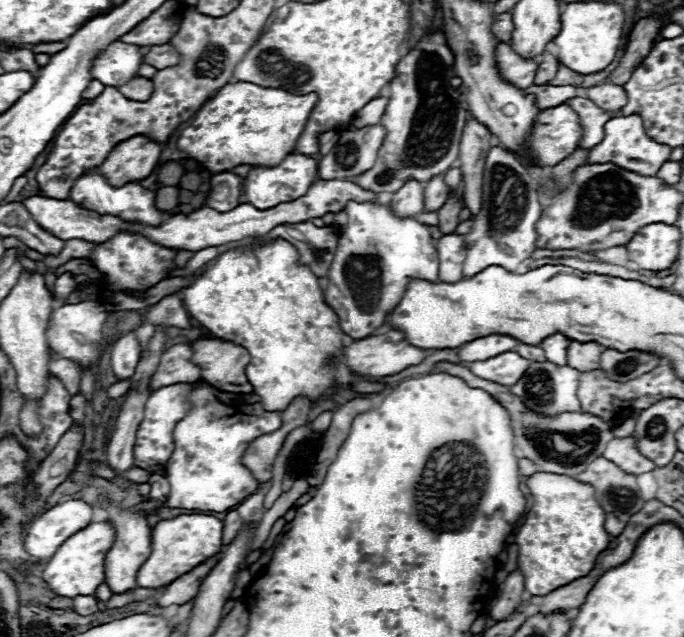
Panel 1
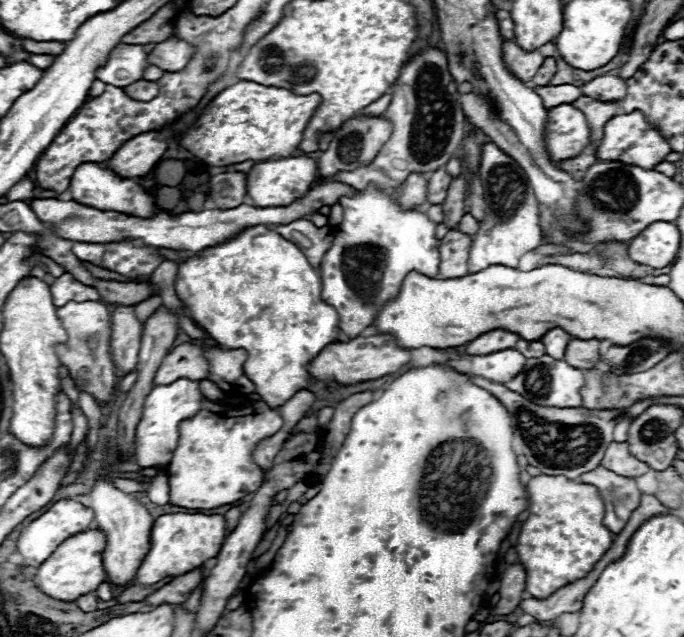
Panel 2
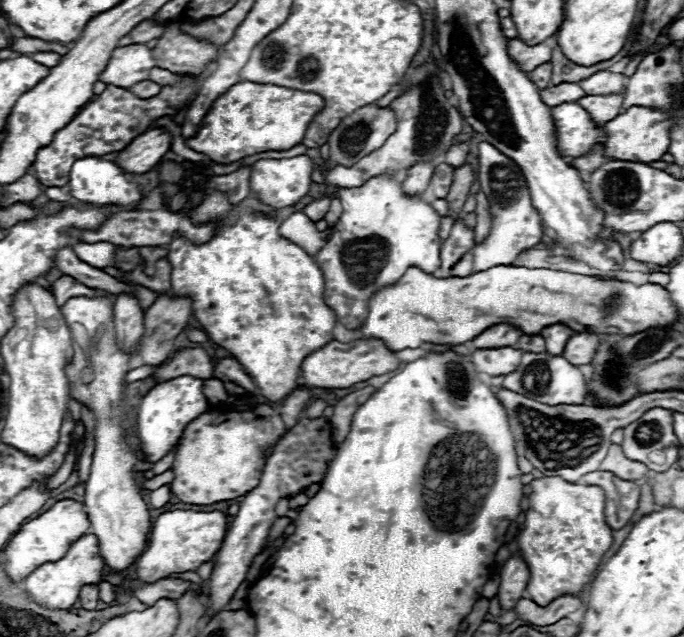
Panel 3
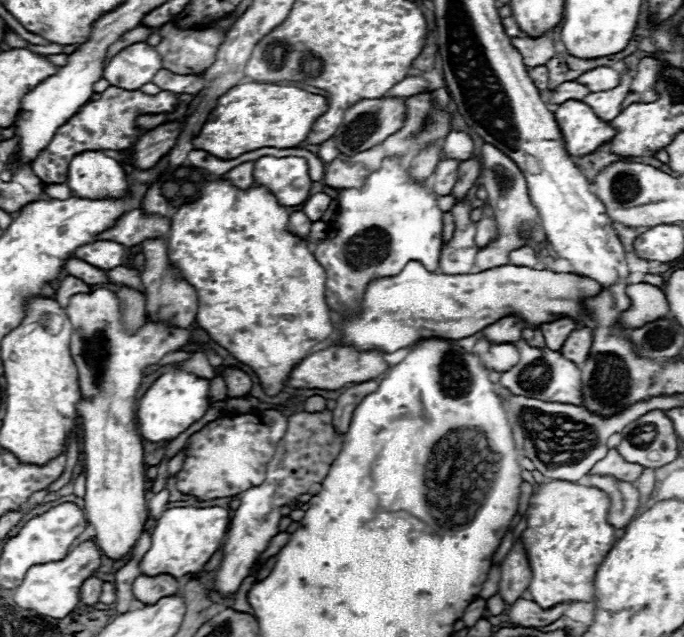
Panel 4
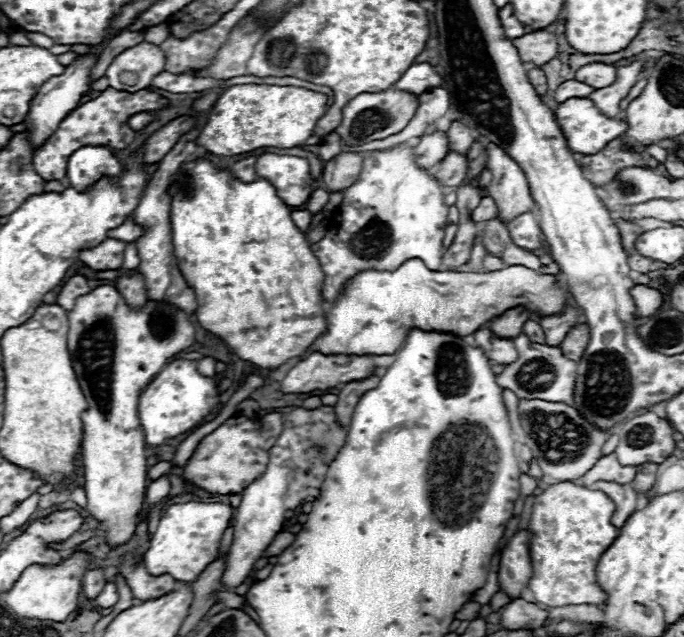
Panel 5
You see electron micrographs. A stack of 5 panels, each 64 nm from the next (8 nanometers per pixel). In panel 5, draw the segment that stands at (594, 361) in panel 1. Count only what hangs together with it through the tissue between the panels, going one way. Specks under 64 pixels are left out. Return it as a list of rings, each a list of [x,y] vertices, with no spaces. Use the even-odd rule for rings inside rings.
[[[580,324],[580,326],[574,326],[566,338],[562,340],[560,344],[560,350],[564,352],[566,358],[578,362],[582,356],[584,356],[584,350],[588,346],[588,340],[590,340],[590,328],[586,324]]]

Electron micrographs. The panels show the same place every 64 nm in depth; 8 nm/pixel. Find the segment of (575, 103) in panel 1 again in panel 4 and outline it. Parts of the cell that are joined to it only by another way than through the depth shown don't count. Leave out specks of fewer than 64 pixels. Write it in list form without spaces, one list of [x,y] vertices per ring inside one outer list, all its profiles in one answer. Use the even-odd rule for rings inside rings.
[[[624,70],[620,74],[620,86],[608,90],[608,92],[594,92],[594,94],[588,94],[584,98],[584,104],[588,104],[596,116],[600,116],[602,120],[614,120],[620,112],[622,112],[622,100],[624,96],[628,94],[630,90],[630,82],[632,82],[632,70]]]

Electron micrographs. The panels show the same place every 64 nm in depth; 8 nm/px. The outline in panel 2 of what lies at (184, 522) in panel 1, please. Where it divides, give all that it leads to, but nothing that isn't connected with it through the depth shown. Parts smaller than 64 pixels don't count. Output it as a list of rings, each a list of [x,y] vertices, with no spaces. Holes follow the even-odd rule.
[[[164,514],[160,516],[152,526],[150,536],[150,552],[140,564],[136,572],[136,580],[144,586],[156,584],[164,578],[176,578],[184,572],[190,572],[198,566],[202,566],[206,560],[214,558],[226,536],[226,522],[224,516],[208,516],[208,514]]]

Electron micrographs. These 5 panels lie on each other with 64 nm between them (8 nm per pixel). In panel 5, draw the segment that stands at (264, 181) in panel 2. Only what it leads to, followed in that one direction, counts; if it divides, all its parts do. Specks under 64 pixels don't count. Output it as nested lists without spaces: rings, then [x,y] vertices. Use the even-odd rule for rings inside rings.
[[[262,154],[256,160],[258,178],[268,180],[286,206],[302,206],[312,194],[310,164],[298,156]]]

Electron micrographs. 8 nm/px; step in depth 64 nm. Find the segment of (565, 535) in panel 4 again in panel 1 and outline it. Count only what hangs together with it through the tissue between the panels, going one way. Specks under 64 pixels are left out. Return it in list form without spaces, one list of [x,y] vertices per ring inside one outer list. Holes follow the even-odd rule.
[[[536,472],[526,478],[526,486],[532,494],[532,508],[526,516],[526,522],[520,526],[520,530],[516,534],[518,570],[524,576],[524,588],[532,596],[546,596],[552,590],[586,576],[594,568],[598,554],[604,548],[608,548],[610,536],[604,530],[604,510],[598,506],[596,498],[594,498],[594,488],[590,484],[578,482],[572,476],[556,476],[552,472]]]

